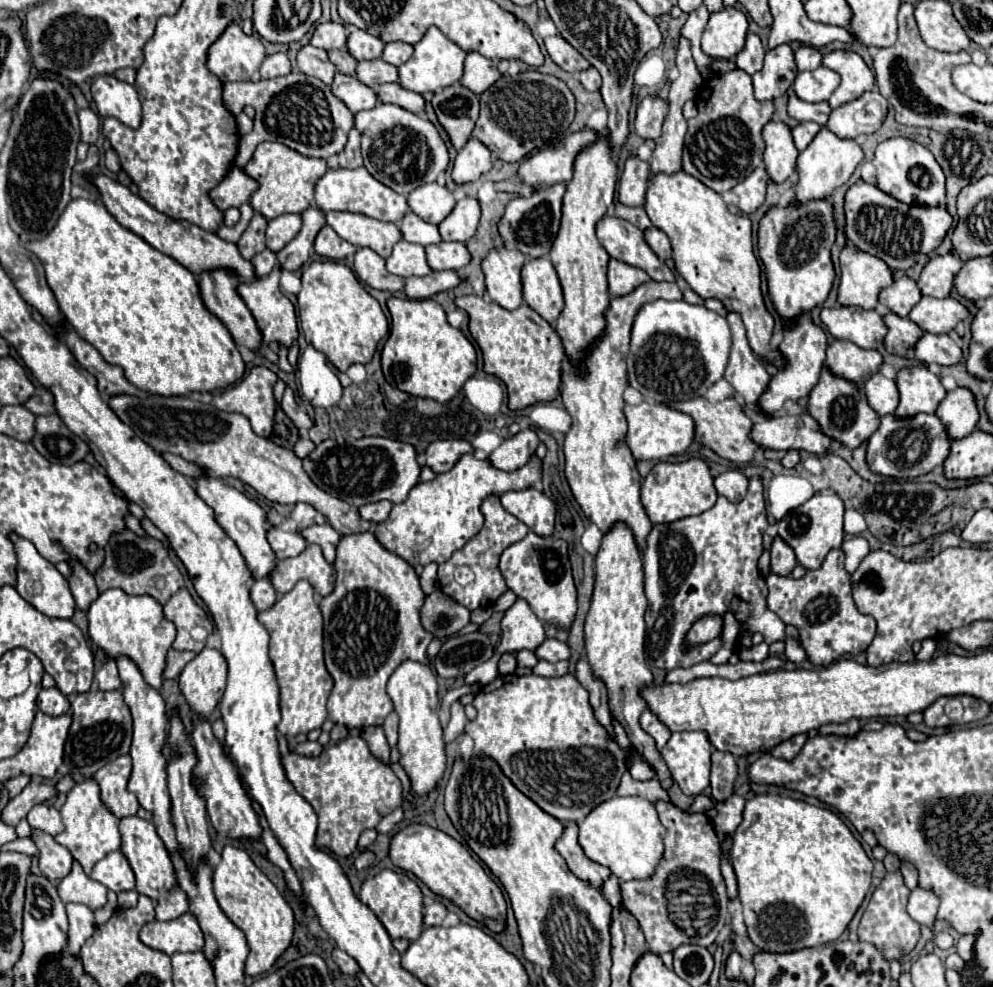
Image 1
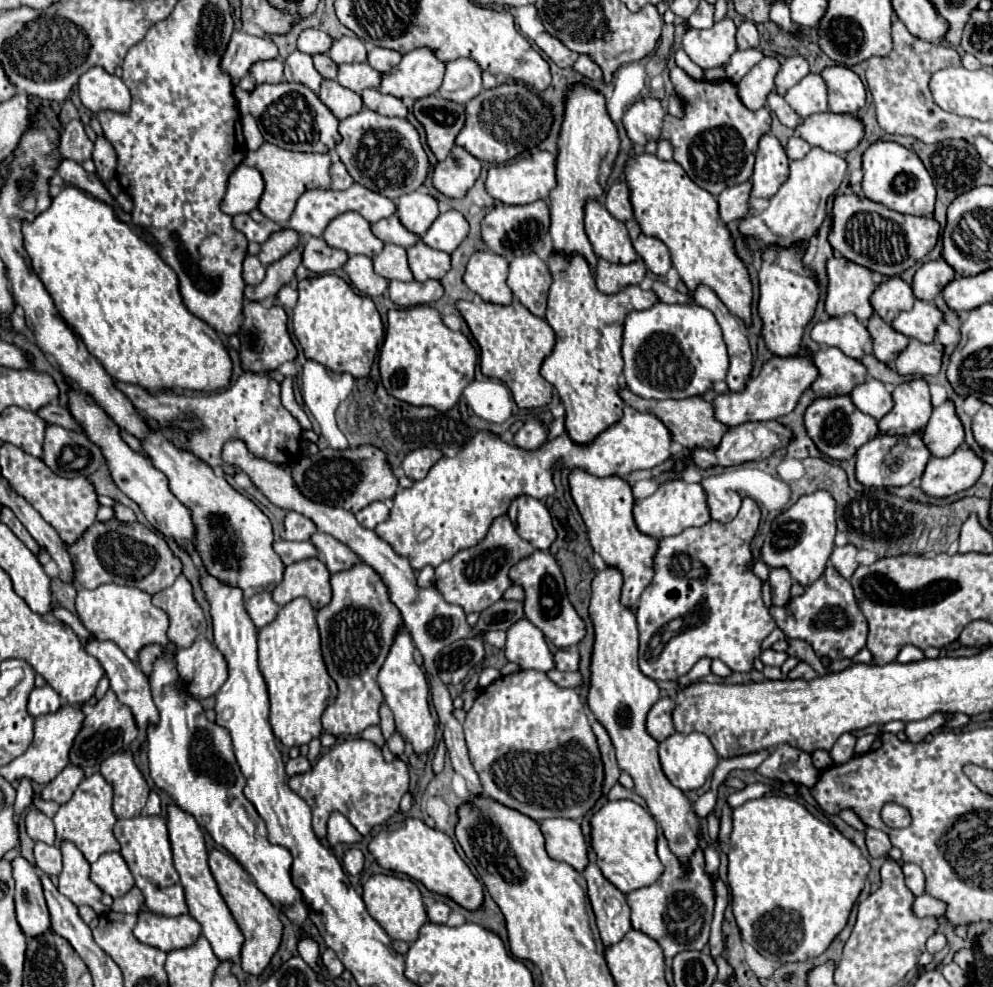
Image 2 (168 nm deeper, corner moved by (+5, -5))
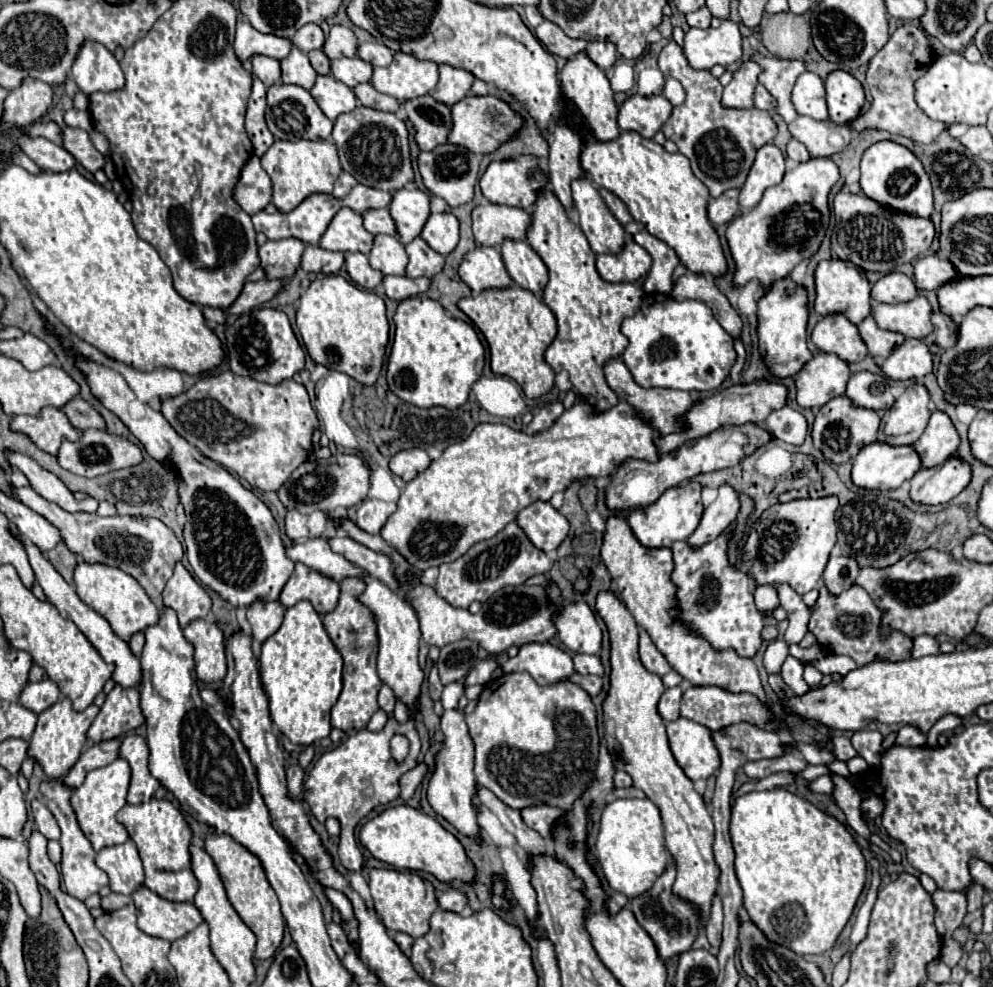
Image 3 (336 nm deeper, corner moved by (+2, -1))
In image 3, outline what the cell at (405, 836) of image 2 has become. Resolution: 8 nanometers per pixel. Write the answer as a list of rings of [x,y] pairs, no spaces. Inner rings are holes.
[[[397,805],[389,807],[377,817],[369,819],[361,831],[359,831],[359,841],[367,851],[379,859],[385,861],[397,869],[411,869],[411,871],[427,871],[433,873],[439,881],[473,881],[475,867],[467,859],[463,845],[449,833],[445,831],[433,817],[409,807],[409,805]]]

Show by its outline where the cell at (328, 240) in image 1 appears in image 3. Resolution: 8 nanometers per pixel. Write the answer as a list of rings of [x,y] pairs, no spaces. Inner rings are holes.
[[[307,245],[303,251],[301,269],[307,273],[321,273],[321,275],[335,275],[343,267],[343,253],[327,251],[317,245]]]

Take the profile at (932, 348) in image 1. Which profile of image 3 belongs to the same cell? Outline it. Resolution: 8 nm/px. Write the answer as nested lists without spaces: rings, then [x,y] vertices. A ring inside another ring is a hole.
[[[905,339],[881,365],[881,371],[895,381],[919,379],[931,373],[933,361],[927,345],[921,339]]]

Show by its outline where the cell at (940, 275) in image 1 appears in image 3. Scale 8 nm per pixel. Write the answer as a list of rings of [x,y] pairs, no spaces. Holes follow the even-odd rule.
[[[929,255],[929,257],[923,257],[915,263],[913,281],[915,281],[917,289],[933,291],[933,289],[939,289],[941,285],[949,283],[955,277],[957,277],[957,271],[941,255]]]

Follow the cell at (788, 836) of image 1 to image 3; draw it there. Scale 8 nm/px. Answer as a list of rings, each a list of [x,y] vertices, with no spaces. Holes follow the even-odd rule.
[[[787,789],[749,791],[731,803],[731,841],[735,849],[735,873],[743,889],[743,905],[751,921],[769,937],[795,951],[815,955],[829,951],[865,887],[867,861],[851,833],[833,817]]]

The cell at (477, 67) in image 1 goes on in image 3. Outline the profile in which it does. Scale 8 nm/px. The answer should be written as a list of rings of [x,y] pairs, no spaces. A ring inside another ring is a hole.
[[[439,65],[439,81],[435,89],[431,91],[431,97],[437,99],[439,103],[453,105],[469,93],[473,81],[475,77],[471,73],[465,73],[465,69],[453,69],[449,65]]]

